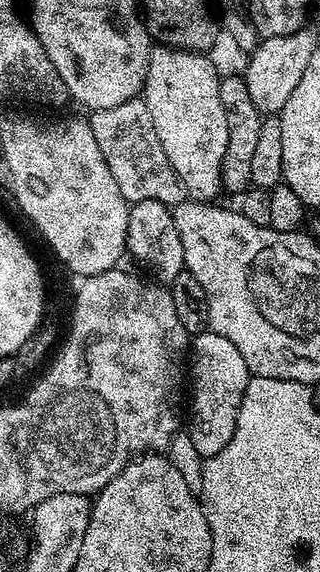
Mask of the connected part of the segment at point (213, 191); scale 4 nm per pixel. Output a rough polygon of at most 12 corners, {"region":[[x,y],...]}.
{"region":[[155,45],[142,99],[191,200],[224,192],[228,118],[205,53]]}

